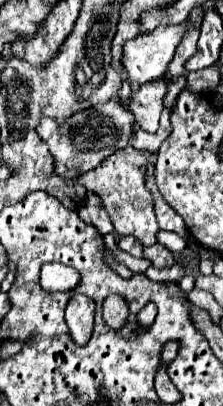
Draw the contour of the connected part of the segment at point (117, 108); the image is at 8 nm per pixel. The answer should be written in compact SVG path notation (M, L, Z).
M105 102L103 106L91 106L91 110L79 110L69 116L63 124L53 122L53 118L41 116L37 124L37 134L49 146L51 156L55 158L55 170L63 178L77 178L83 172L89 172L109 154L129 144L129 128L133 124L133 114L127 112L117 102Z

